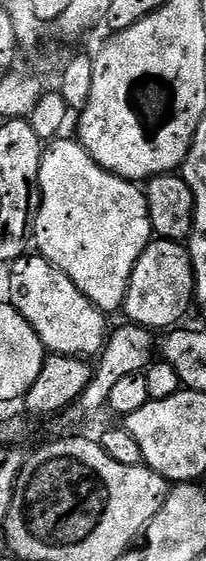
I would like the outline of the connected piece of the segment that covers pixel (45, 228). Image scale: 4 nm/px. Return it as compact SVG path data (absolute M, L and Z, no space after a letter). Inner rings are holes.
M58 138L42 153L40 218L36 218L34 244L37 255L52 262L90 299L107 314L121 309L126 302L132 272L140 254L150 245L154 227L145 191L137 183L120 178L103 168L77 139Z

